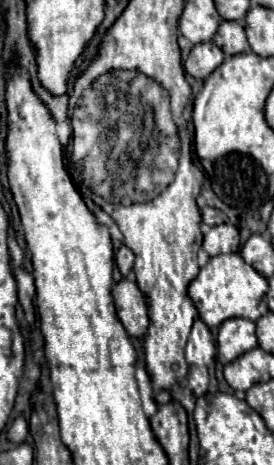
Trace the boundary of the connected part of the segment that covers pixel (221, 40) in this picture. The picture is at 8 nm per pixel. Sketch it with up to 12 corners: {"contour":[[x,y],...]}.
{"contour":[[224,20],[214,44],[226,54],[242,54],[250,44],[240,22]]}

